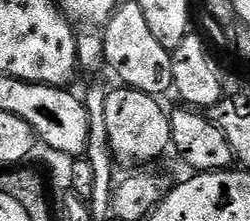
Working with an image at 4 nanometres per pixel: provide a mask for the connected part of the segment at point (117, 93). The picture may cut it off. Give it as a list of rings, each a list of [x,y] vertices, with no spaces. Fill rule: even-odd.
[[[126,88],[112,89],[108,93],[105,100],[105,115],[106,127],[109,134],[109,144],[114,154],[114,161],[121,167],[123,166],[139,166],[135,168],[143,168],[146,162],[151,162],[154,158],[162,156],[166,150],[171,146],[171,119],[168,111],[163,111],[163,106],[158,97],[153,94],[146,94],[145,92],[137,92],[136,90],[129,90]]]

